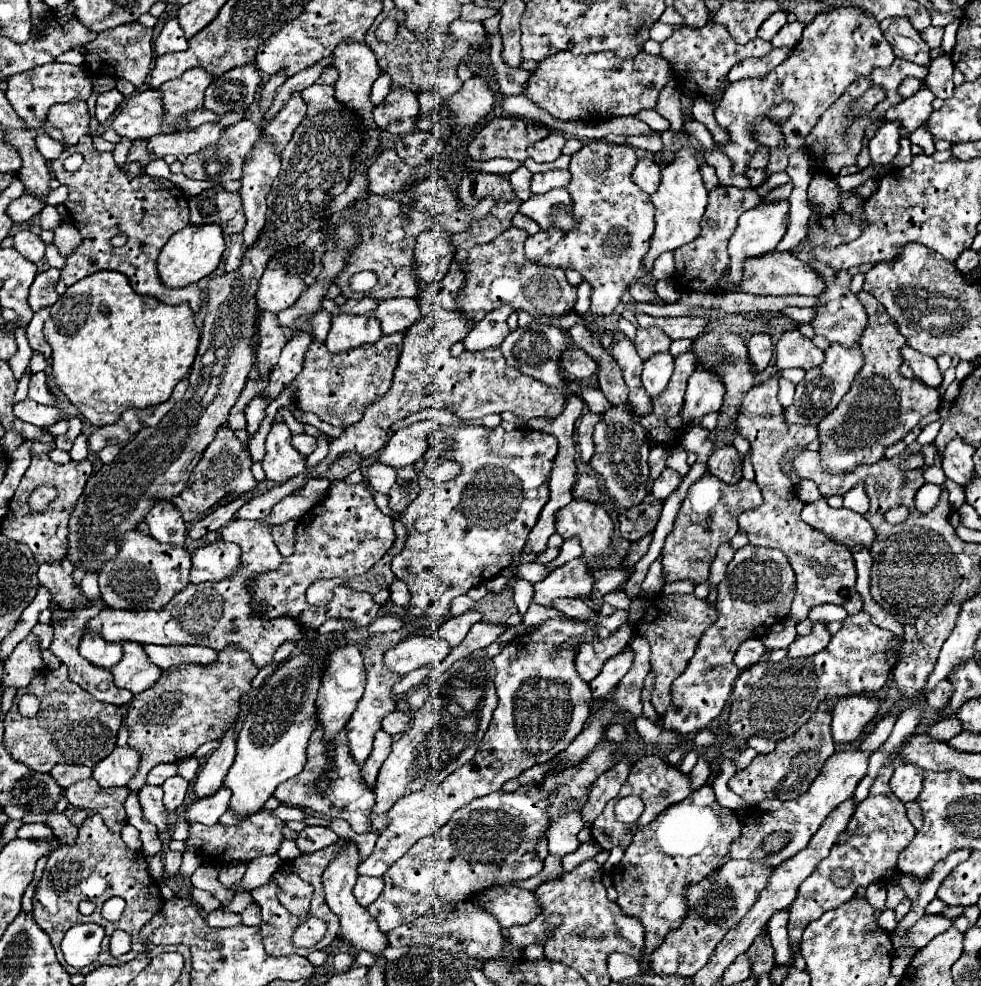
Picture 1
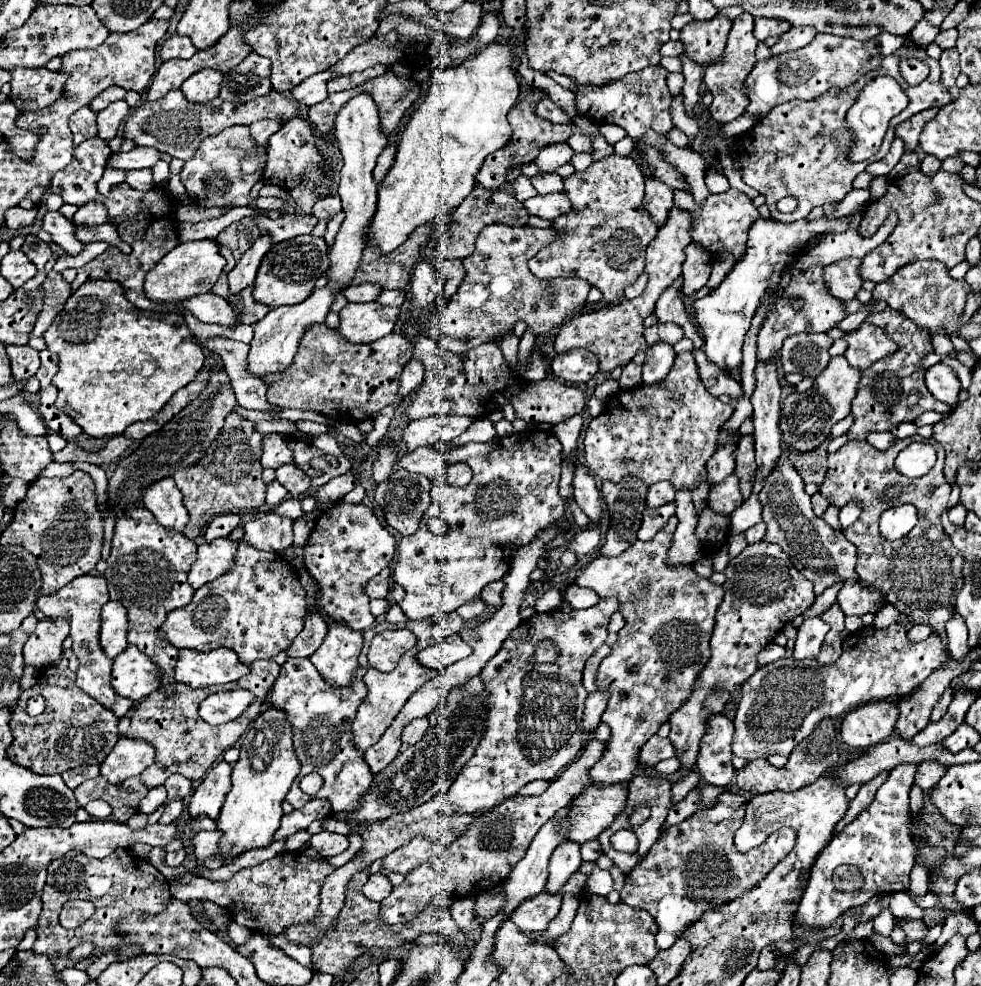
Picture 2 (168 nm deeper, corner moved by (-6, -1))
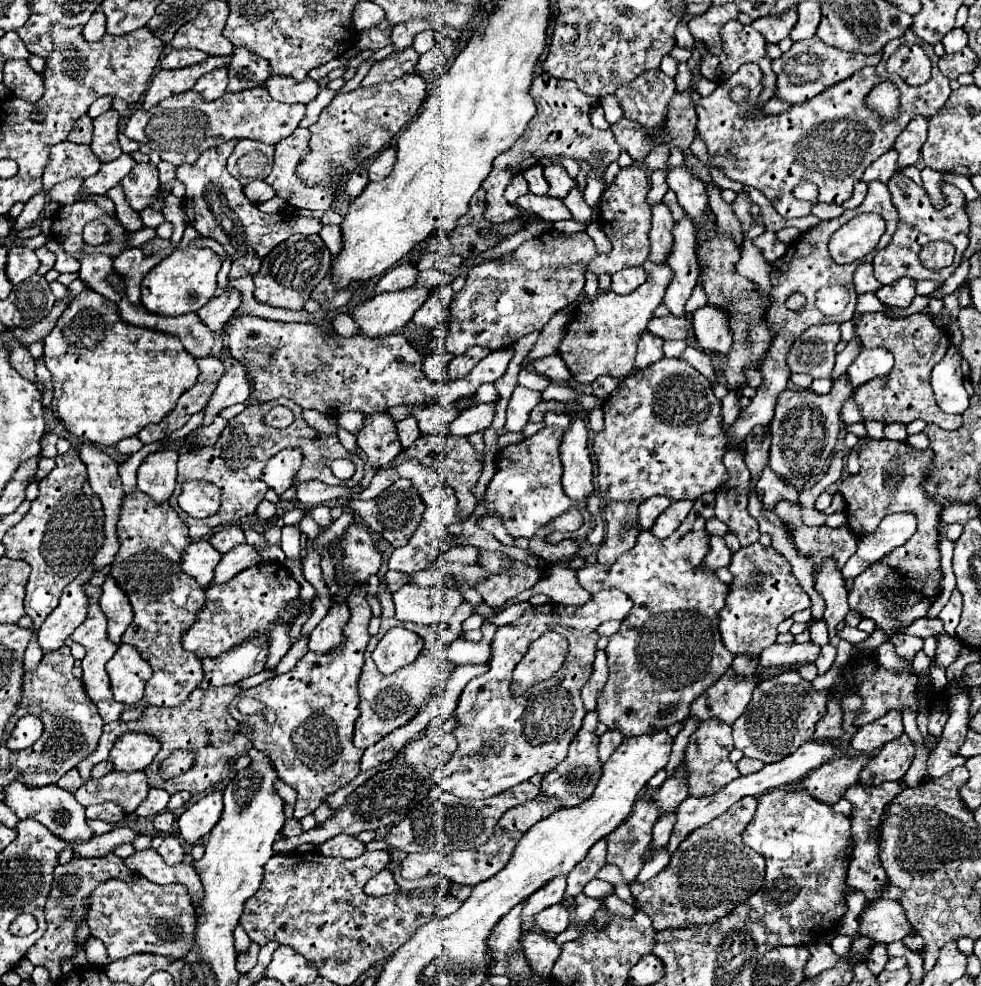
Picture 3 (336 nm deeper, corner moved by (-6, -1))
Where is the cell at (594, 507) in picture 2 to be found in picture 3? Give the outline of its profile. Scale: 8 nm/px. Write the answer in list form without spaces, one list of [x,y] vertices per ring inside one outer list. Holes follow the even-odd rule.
[[[578,415],[570,417],[570,427],[564,431],[560,441],[562,461],[562,485],[570,499],[584,503],[594,493],[592,485],[592,461],[588,451],[588,427]]]

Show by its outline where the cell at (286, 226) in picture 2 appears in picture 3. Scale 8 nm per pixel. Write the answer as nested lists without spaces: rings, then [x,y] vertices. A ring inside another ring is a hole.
[[[226,141],[224,145],[206,149],[196,161],[196,165],[182,165],[176,169],[178,179],[186,187],[184,207],[190,225],[202,237],[216,239],[224,247],[230,261],[236,261],[238,257],[252,251],[262,259],[266,257],[266,253],[270,253],[270,249],[274,249],[274,245],[286,241],[294,233],[302,233],[302,235],[320,233],[322,229],[320,219],[296,217],[290,213],[268,215],[262,213],[254,203],[250,203],[242,191],[242,185],[226,171],[226,159],[234,151],[234,147],[236,141]]]

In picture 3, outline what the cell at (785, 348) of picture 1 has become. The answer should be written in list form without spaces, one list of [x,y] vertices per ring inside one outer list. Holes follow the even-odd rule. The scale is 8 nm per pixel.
[[[826,323],[806,329],[792,345],[788,367],[792,373],[808,373],[814,379],[830,377],[834,367],[834,347],[840,341],[840,325]]]

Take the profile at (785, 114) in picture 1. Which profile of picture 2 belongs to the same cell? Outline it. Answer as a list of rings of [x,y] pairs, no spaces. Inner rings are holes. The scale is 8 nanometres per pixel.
[[[908,45],[900,47],[898,53],[886,57],[878,69],[866,73],[866,77],[862,77],[854,85],[846,87],[844,91],[832,89],[832,91],[824,93],[822,97],[818,97],[816,101],[788,101],[788,103],[776,105],[764,119],[760,119],[754,125],[754,129],[744,133],[742,139],[736,141],[736,151],[738,151],[740,165],[742,165],[742,179],[746,185],[754,187],[756,191],[760,191],[766,197],[766,205],[770,207],[772,219],[784,221],[784,223],[806,219],[814,207],[824,205],[824,203],[842,201],[846,197],[846,193],[852,189],[852,179],[860,171],[864,171],[872,161],[882,159],[888,153],[888,147],[894,139],[894,127],[898,123],[902,123],[904,119],[912,117],[918,111],[924,111],[930,107],[944,107],[950,101],[952,101],[950,93],[940,83],[938,61],[930,59],[924,49],[912,49]],[[908,57],[916,57],[930,67],[930,75],[918,87],[906,85],[906,81],[900,75],[900,61],[908,59]],[[880,75],[894,77],[900,83],[900,87],[904,89],[904,93],[908,95],[910,103],[900,115],[896,115],[890,121],[890,127],[886,131],[886,137],[884,137],[878,153],[874,157],[866,159],[864,163],[850,163],[847,157],[849,131],[847,131],[844,123],[846,111],[856,101],[862,87],[870,79],[880,77]],[[784,197],[796,197],[796,201],[798,201],[798,207],[796,207],[796,211],[792,211],[792,215],[784,215],[776,209],[776,203]]]

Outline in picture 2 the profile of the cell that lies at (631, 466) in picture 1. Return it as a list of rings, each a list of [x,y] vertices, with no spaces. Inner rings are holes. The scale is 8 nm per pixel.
[[[638,479],[618,481],[618,485],[614,485],[612,481],[602,483],[602,495],[608,505],[608,515],[610,515],[610,529],[606,535],[606,545],[602,547],[602,553],[606,557],[620,555],[622,549],[630,547],[636,541],[636,531],[640,529],[640,523],[642,523],[642,511],[646,509],[646,493],[648,493],[648,485]]]

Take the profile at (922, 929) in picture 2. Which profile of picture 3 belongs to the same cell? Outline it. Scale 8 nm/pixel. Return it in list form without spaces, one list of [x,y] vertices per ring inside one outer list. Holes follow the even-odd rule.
[[[876,899],[866,905],[858,917],[858,935],[870,937],[876,943],[892,943],[910,935],[910,923],[904,917],[904,909],[898,901]]]

